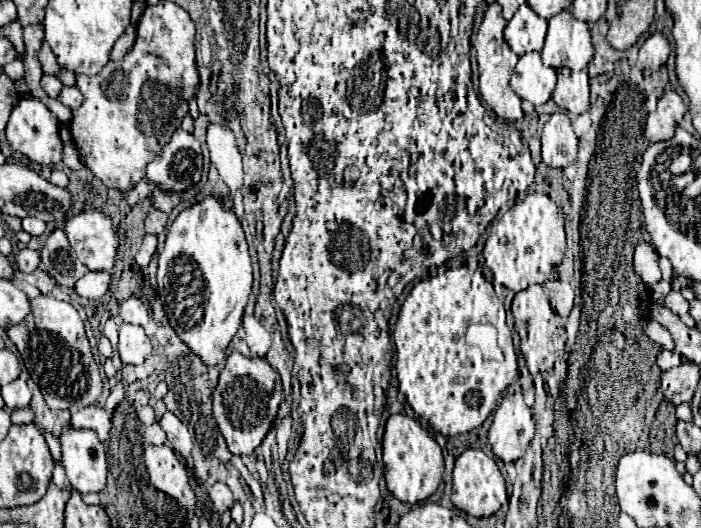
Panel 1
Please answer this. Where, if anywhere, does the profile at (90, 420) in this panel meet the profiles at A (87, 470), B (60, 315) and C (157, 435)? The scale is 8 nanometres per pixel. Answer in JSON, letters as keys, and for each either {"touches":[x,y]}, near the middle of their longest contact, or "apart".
{"A":{"touches":[89,429]},"B":{"touches":[83,407]},"C":"apart"}

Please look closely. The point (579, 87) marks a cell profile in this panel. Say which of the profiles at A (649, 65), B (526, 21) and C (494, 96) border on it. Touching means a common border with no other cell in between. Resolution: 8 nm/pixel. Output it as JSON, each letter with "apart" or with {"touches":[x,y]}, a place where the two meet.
{"A":"apart","B":"apart","C":"apart"}

